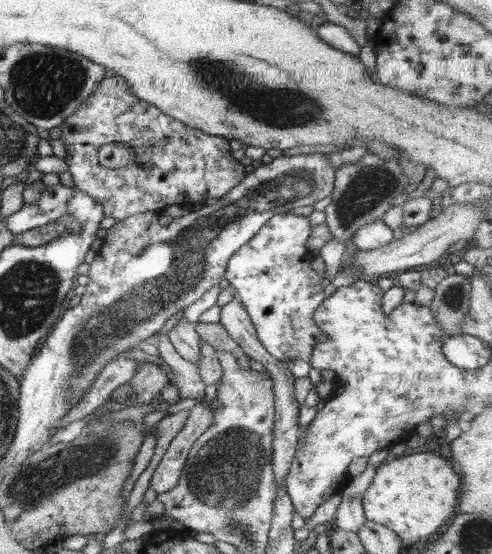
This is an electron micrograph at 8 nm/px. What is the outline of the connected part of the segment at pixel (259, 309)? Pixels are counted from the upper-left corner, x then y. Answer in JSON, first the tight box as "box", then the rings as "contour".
{"box":[225,211,327,362],"contour":[[[291,211],[275,214],[270,220],[246,243],[240,247],[228,261],[225,278],[231,284],[234,294],[243,303],[257,339],[263,348],[275,359],[285,362],[287,359],[301,359],[309,362],[313,347],[317,343],[325,343],[327,336],[321,334],[313,322],[313,313],[324,302],[325,293],[321,287],[321,277],[312,268],[315,256],[309,252],[305,244],[311,233],[309,218],[292,214]]]}

